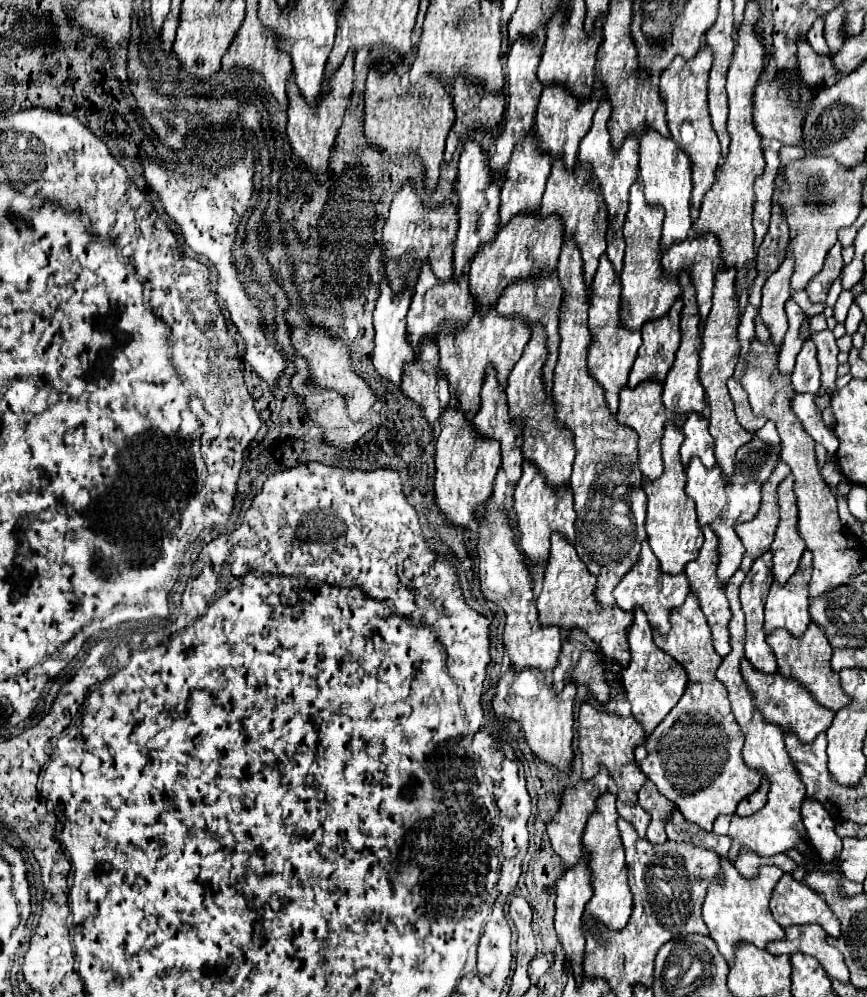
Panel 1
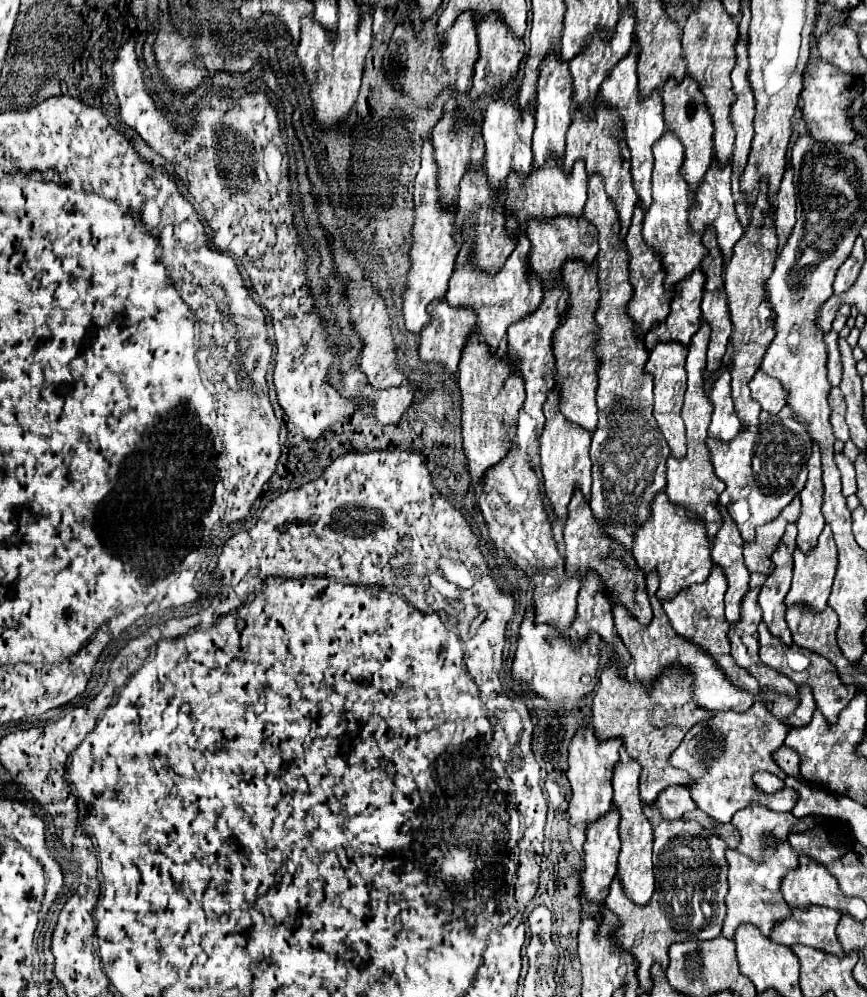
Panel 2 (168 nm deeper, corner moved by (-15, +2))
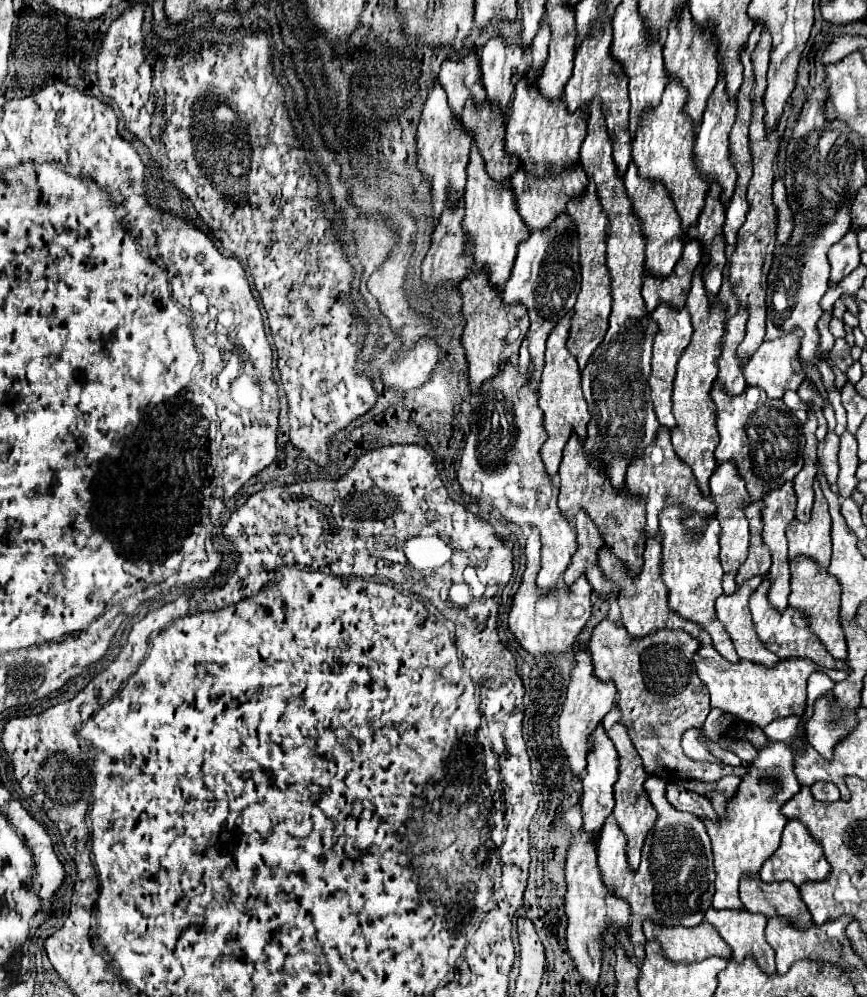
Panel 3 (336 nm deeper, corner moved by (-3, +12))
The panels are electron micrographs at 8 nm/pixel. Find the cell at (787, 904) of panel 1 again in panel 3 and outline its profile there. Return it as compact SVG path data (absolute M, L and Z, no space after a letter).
M789 820L785 830L783 830L783 842L779 846L779 850L763 864L761 870L761 880L763 882L783 882L789 880L795 886L803 886L805 882L823 882L831 876L831 866L823 856L821 846L811 840L811 834L805 830L805 826L797 820Z

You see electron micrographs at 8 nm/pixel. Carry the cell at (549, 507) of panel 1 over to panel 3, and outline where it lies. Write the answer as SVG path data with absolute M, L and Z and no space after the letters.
M569 314L559 320L559 326L555 326L555 330L551 332L551 336L547 340L545 368L543 368L543 376L539 382L539 400L537 402L543 412L543 428L547 432L547 440L541 446L541 460L543 460L549 476L557 474L557 468L561 462L561 452L563 452L563 446L567 444L567 440L573 434L577 434L579 442L585 440L585 426L589 422L587 402L581 394L581 372L577 368L575 358L571 358L571 354L565 348L567 330L569 330Z

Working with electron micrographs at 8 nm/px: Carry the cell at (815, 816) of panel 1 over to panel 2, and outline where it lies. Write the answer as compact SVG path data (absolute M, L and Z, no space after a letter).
M781 746L781 748L777 748L777 750L773 752L773 760L775 760L775 764L777 764L787 776L793 776L793 778L797 778L797 780L801 780L801 782L807 782L803 780L799 774L799 756L797 756L795 750L791 750L791 748L787 748L787 746Z

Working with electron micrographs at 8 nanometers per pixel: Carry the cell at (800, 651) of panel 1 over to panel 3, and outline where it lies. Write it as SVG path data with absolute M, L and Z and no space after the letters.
M803 558L803 562L791 562L789 608L805 614L809 630L819 638L819 642L823 642L833 658L847 660L847 644L839 626L839 584L835 584L835 580L827 572L819 572L819 566L807 562L807 558Z

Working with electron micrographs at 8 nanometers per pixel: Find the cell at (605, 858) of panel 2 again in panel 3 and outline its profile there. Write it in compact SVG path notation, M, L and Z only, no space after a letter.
M603 726L595 732L595 750L587 758L587 770L583 776L583 800L581 800L581 812L583 812L583 830L591 834L601 834L605 820L613 812L613 784L617 778L617 754L611 746L611 740L607 738Z

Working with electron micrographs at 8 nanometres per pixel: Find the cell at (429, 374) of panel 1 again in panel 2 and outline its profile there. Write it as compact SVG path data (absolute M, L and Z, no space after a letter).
M445 298L431 304L431 308L427 312L431 312L431 324L427 324L427 328L423 328L423 332L421 332L419 356L425 362L439 362L449 372L457 372L457 364L461 360L465 340L475 330L475 312L467 312L467 308L455 308L455 306L447 304Z

